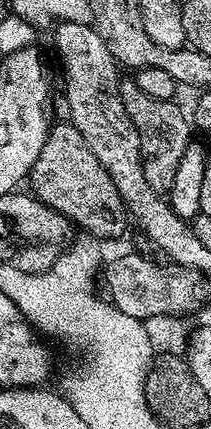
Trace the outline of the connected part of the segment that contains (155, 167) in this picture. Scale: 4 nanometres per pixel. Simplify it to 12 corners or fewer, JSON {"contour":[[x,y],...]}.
{"contour":[[135,79],[120,92],[141,139],[154,191],[167,194],[193,125],[175,99],[150,98]]}

